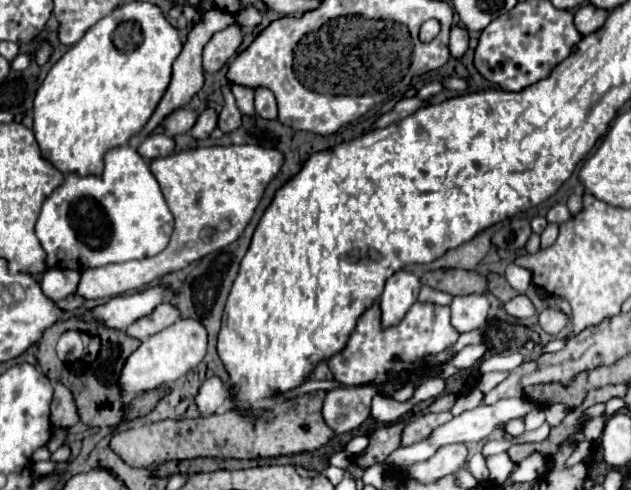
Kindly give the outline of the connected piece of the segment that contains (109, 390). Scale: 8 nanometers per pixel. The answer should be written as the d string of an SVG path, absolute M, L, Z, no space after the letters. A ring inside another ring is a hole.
M76 316L64 320L64 322L58 322L56 326L50 326L44 336L40 338L38 342L38 364L42 368L42 372L50 378L50 380L56 380L56 382L62 382L64 386L70 388L72 396L74 396L74 402L76 402L76 408L78 408L78 416L84 424L88 426L96 426L96 428L108 428L108 426L116 426L122 422L122 416L124 416L124 404L120 402L120 390L116 386L116 378L122 370L122 364L126 362L126 358L140 346L140 342L136 338L128 338L126 332L120 332L120 330L108 330L106 326L100 326L96 322L82 322L78 320ZM66 330L80 330L84 334L90 334L90 336L98 336L100 338L100 352L98 356L94 358L94 362L90 362L82 374L74 374L70 370L70 366L66 362L62 362L56 354L56 342L58 338L62 336L62 332Z

